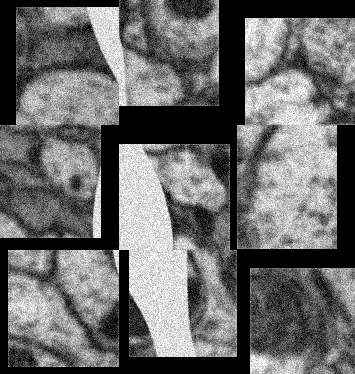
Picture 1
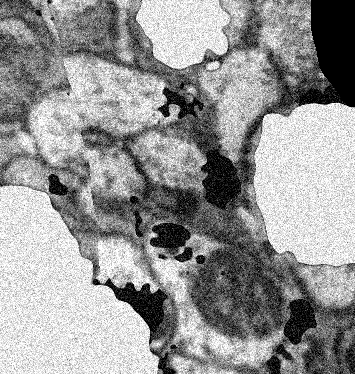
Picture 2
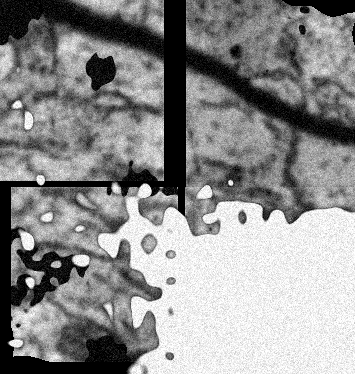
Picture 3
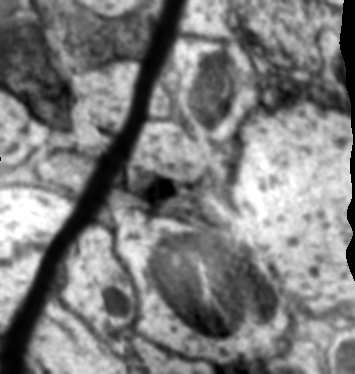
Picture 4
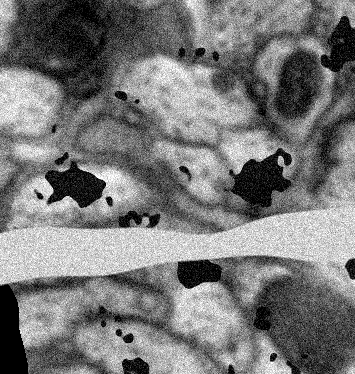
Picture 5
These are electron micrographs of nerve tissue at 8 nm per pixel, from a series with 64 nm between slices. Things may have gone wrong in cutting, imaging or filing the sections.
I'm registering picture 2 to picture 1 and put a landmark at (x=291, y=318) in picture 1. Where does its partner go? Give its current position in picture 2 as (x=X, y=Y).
(x=252, y=296)

